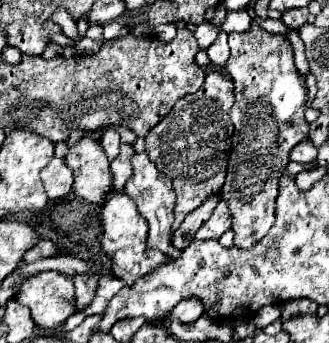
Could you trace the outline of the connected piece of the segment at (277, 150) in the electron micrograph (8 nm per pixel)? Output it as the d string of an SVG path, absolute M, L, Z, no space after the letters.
M256 22L248 32L232 32L230 34L230 58L226 62L226 72L234 80L234 94L236 102L230 110L230 118L234 124L234 138L232 138L232 156L228 164L226 182L222 186L220 198L228 202L232 214L232 230L236 234L234 244L238 248L248 248L256 244L272 226L274 222L274 200L278 196L278 178L282 176L286 164L290 162L290 150L308 138L310 124L304 118L304 102L308 98L304 76L298 72L294 64L294 52L286 36L270 34L262 30Z

